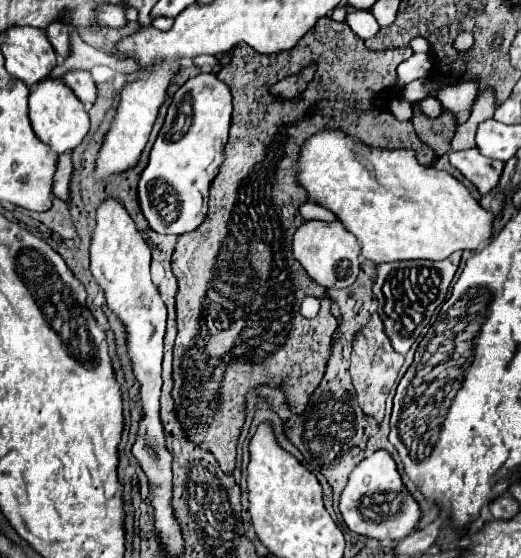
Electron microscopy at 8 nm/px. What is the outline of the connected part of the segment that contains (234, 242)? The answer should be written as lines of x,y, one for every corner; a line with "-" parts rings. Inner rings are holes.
323,17
319,23
315,23
311,35
303,35
295,51
285,51
283,55
259,55
245,43
239,43
239,47
233,51
231,63
225,65
217,75
233,95
229,143
225,147
225,161
221,171
211,183
207,219
193,233
181,235
171,255
171,269
179,285
179,333
173,349
171,395
175,401
175,415
181,427
185,427
185,437
197,447
207,445
225,475
231,475
235,469
235,445
245,423
245,395
263,383
277,387
283,391
291,413
301,415
307,409
313,391
319,387
331,355
331,335
337,329
337,321
329,311
329,299
325,299
325,289
307,275
307,271
291,253
293,233
305,223
305,219
299,215
299,207
309,201
297,177
297,159
303,141
319,131
339,129
367,147
413,149
421,165
433,165
437,161
437,155
419,141
409,121
397,121
389,111
383,111
383,107
375,105
377,97
393,89
397,65
411,55
411,49
387,49
371,53
363,45
363,39
357,37
347,23
337,23
329,17
-
309,63
317,63
317,73
299,97
291,101
279,101
269,93
271,85
299,73
-
309,295
321,301
321,309
315,319
305,319
301,315
301,301

